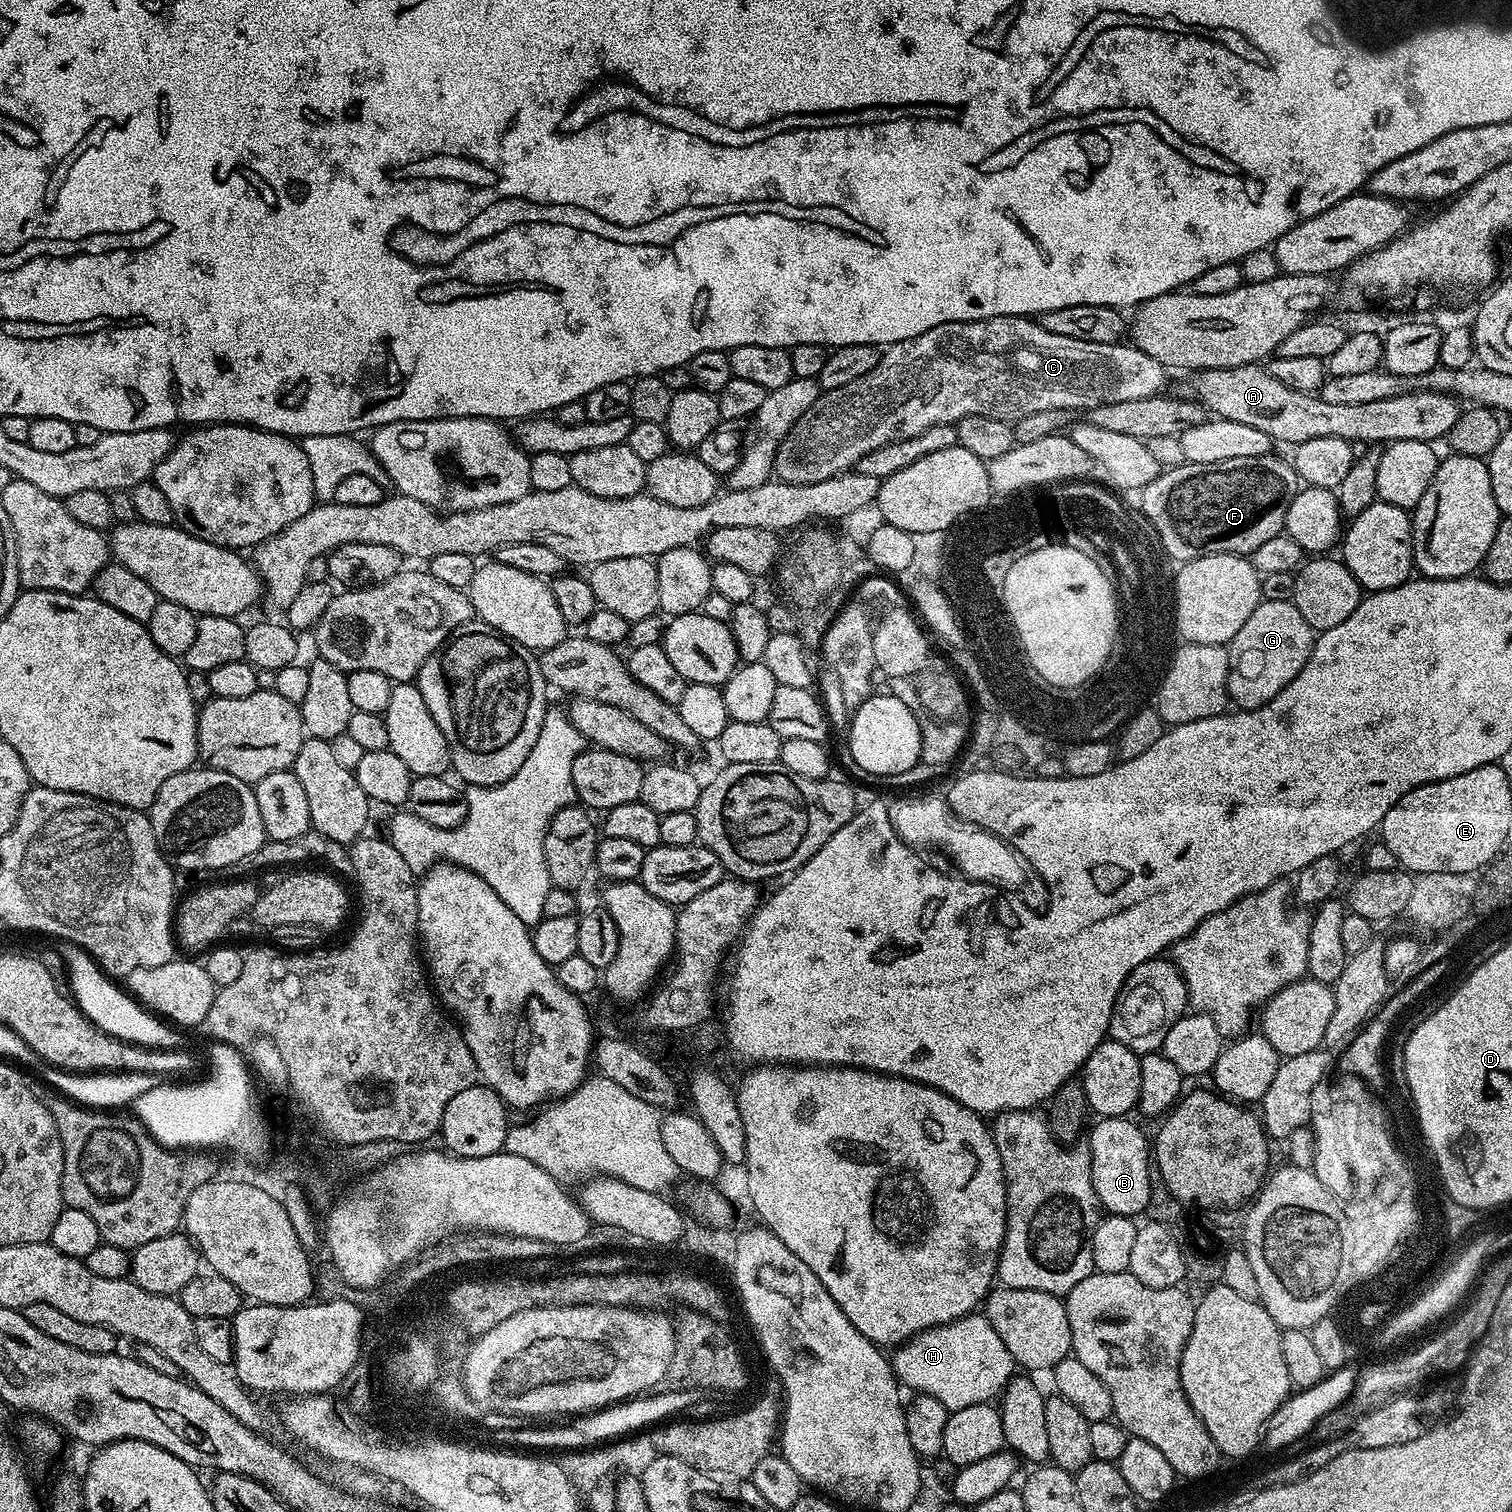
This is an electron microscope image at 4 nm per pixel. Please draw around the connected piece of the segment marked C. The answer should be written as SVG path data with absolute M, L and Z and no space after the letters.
M995 316L985 320L959 320L950 322L942 326L934 326L926 330L926 334L918 334L914 338L906 338L897 344L889 344L880 353L878 366L870 370L870 374L862 374L862 378L854 378L854 382L849 382L846 386L838 386L829 392L821 391L819 398L794 422L794 426L786 434L786 438L780 441L776 451L776 462L774 465L774 476L781 484L809 484L810 482L822 482L831 476L839 476L840 473L855 469L860 460L866 454L886 446L890 442L899 440L909 440L914 436L920 436L930 426L939 424L951 424L955 426L959 420L967 416L989 416L1015 422L1026 418L1026 414L1038 414L1038 410L1060 410L1066 408L1075 410L1087 410L1106 406L1110 402L1131 402L1134 398L1150 398L1161 395L1165 391L1164 383L1167 382L1169 373L1164 365L1159 364L1150 354L1138 350L1131 342L1121 342L1118 344L1103 344L1102 342L1082 342L1082 338L1066 338L1066 334L1050 334L1035 319L1026 316Z

